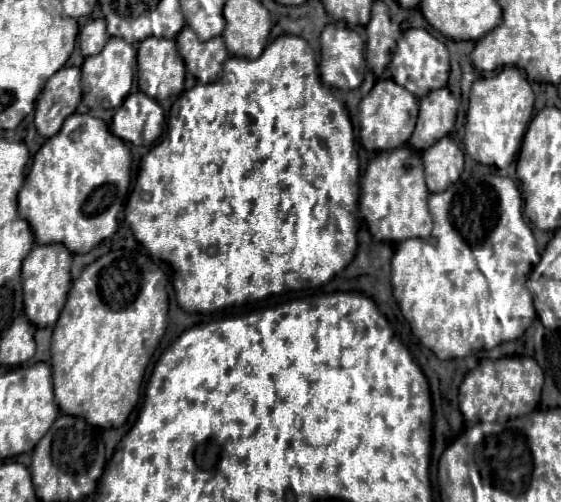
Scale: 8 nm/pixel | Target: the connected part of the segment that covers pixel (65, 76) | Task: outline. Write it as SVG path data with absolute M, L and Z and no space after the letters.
M61 67L37 99L35 127L43 137L59 133L63 121L75 113L81 101L81 69Z

